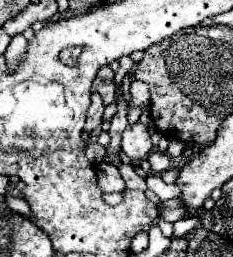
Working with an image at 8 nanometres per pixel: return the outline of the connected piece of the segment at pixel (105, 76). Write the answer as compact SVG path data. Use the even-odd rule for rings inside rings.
M104 66L98 70L96 80L92 84L92 92L98 92L104 98L104 104L112 104L116 98L116 84L114 84L114 72L110 66Z

